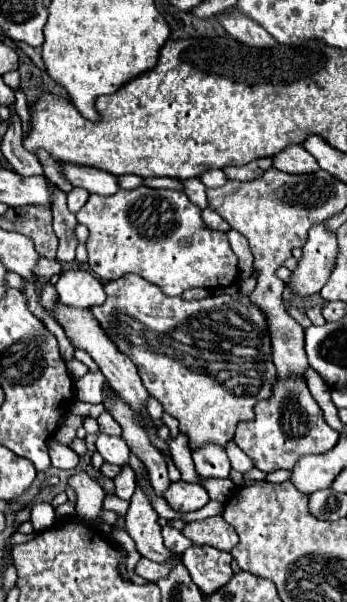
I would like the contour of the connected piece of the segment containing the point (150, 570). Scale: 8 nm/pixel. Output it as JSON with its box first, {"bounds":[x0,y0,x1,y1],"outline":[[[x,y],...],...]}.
{"bounds":[136,555,180,581],"outline":[[[172,555],[168,561],[156,563],[156,561],[152,561],[152,559],[142,557],[142,559],[138,561],[138,565],[136,565],[136,573],[138,573],[140,577],[144,577],[146,581],[158,581],[158,579],[164,579],[164,577],[172,571],[172,567],[178,563],[178,559],[180,559],[180,555]]]}

